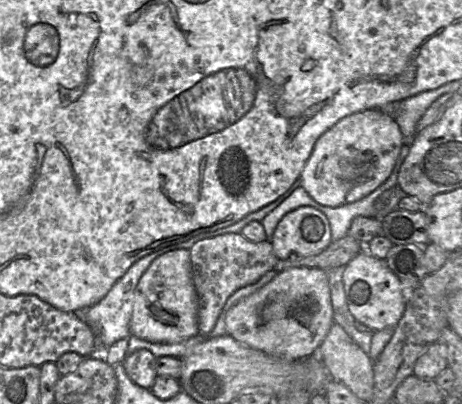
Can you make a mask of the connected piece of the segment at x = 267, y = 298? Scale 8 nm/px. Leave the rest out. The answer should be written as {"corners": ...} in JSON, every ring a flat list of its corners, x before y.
{"corners":[[293,267,279,272,269,283,226,312,226,332,238,342,287,360,318,353,335,323,327,270]]}

